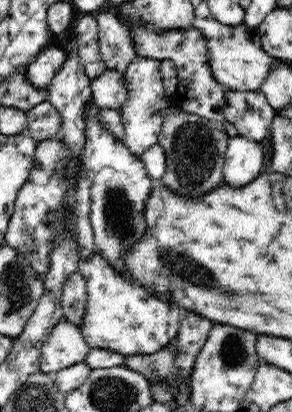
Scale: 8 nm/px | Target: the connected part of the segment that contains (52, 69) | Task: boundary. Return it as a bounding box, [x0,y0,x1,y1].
[26,44,66,89]

